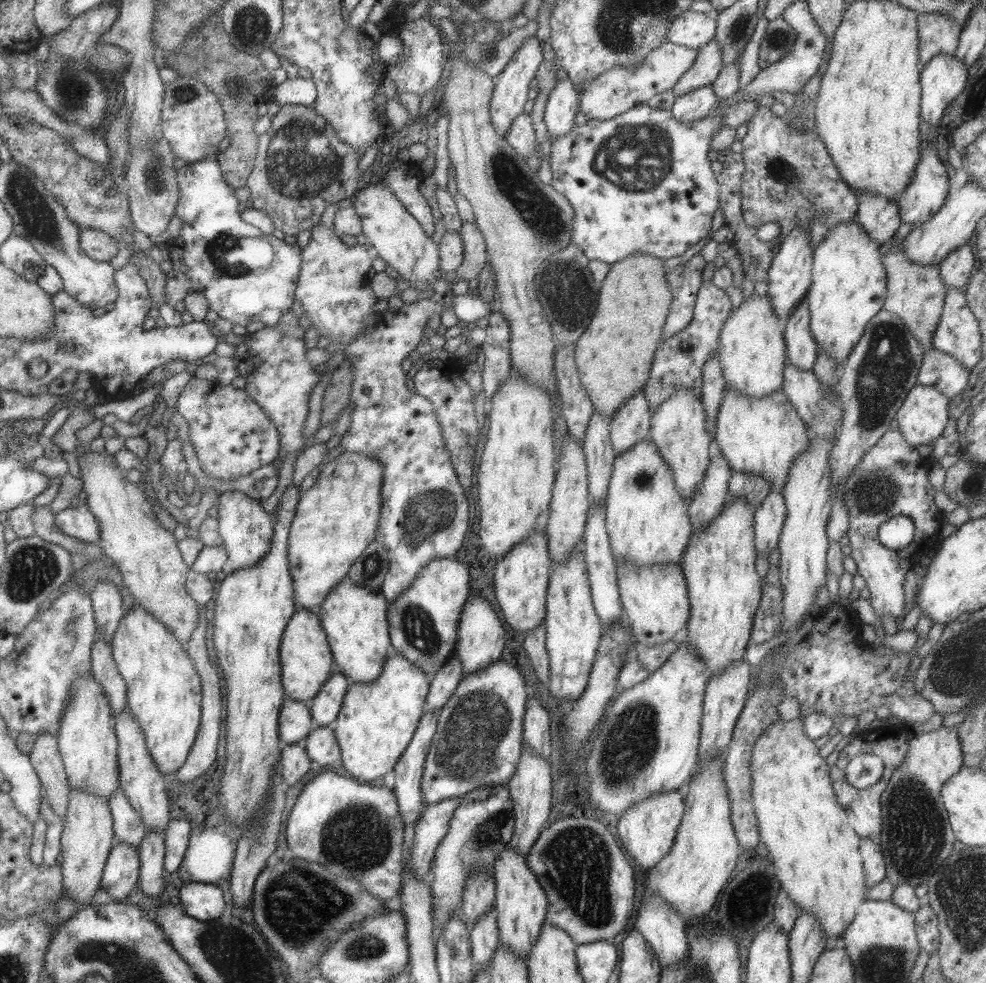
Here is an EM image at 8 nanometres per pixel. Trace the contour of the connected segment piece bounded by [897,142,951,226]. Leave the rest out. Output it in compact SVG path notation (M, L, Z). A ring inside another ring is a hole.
M924 142L920 162L918 162L918 166L914 169L908 186L906 186L904 192L898 196L897 203L899 204L901 220L904 223L915 226L924 224L930 220L936 212L940 211L949 193L951 174L948 170L949 169L944 166L944 162L940 160L936 146Z

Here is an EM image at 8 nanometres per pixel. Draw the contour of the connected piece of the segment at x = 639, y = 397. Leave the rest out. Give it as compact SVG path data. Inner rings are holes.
M642 390L634 393L609 418L611 443L616 456L637 442L650 440L652 415L649 400Z

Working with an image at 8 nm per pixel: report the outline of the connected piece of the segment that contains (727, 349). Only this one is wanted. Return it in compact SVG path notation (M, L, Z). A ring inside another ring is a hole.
M753 293L723 322L719 336L719 358L728 387L749 397L763 397L782 389L787 362L784 323L775 314L770 295Z

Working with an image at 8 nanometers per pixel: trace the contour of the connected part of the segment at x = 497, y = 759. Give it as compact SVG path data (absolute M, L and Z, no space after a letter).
M497 660L483 669L464 675L458 688L450 700L444 704L439 712L437 731L431 747L427 752L422 780L421 795L424 804L430 805L449 798L460 800L467 792L480 787L495 784L508 784L512 778L524 746L532 747L533 751L545 759L552 754L550 744L550 714L542 708L540 700L530 694L522 674L518 668L503 660Z

